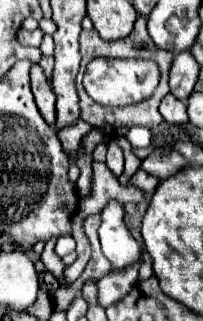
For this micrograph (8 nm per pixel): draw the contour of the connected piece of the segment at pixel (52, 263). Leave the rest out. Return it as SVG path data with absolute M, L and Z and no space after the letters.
M51 237L49 241L47 241L47 245L45 245L45 249L43 249L43 253L41 253L41 259L43 259L43 263L45 263L45 267L47 267L47 271L51 271L57 279L59 279L59 283L61 285L69 285L65 279L61 279L61 275L63 275L63 269L65 269L65 265L61 263L61 259L55 255L55 237Z

